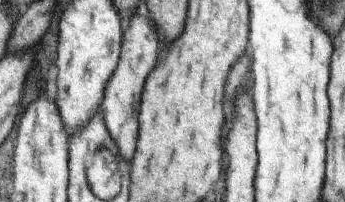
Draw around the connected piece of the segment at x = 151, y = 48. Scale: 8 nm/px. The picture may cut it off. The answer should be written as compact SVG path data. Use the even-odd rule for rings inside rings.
M130 16L126 32L122 32L122 50L119 52L119 61L113 70L112 76L106 83L103 99L99 106L100 117L103 120L106 132L111 138L114 152L130 164L133 157L138 130L137 116L142 94L142 84L150 70L156 64L158 56L158 36L154 32L152 22L146 16Z

